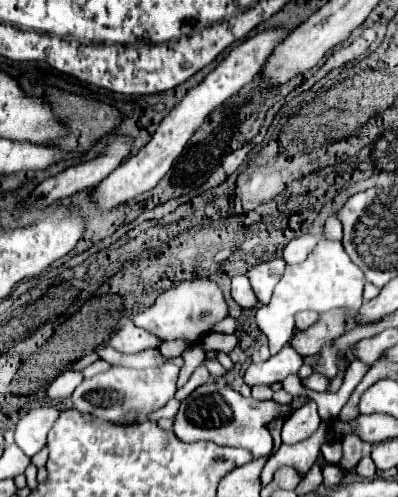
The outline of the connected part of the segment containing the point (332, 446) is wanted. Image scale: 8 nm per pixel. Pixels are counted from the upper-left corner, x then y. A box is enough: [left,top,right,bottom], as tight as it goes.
[322,441,342,465]

